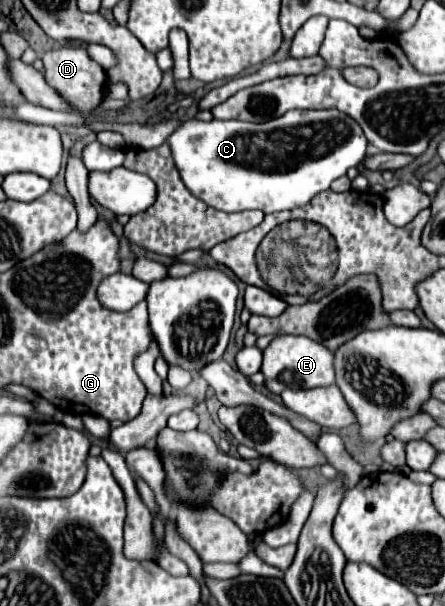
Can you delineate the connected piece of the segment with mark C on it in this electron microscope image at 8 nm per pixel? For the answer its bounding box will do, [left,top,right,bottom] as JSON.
[167,111,365,213]

